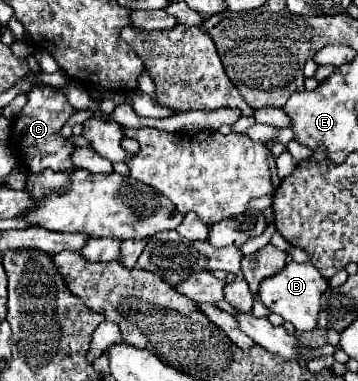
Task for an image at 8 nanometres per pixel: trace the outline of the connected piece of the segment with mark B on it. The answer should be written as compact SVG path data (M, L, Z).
M287 263L279 273L263 279L257 289L257 299L271 311L293 323L297 331L311 331L317 327L317 313L321 307L321 293L327 289L327 279L319 275L313 263Z

